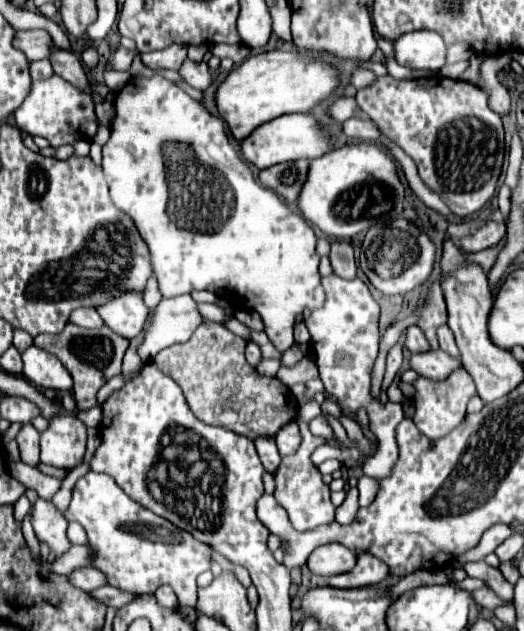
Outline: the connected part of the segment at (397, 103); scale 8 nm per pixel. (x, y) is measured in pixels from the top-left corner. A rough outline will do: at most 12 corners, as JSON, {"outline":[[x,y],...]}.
{"outline":[[460,79],[358,91],[454,215],[492,199],[504,129]]}

